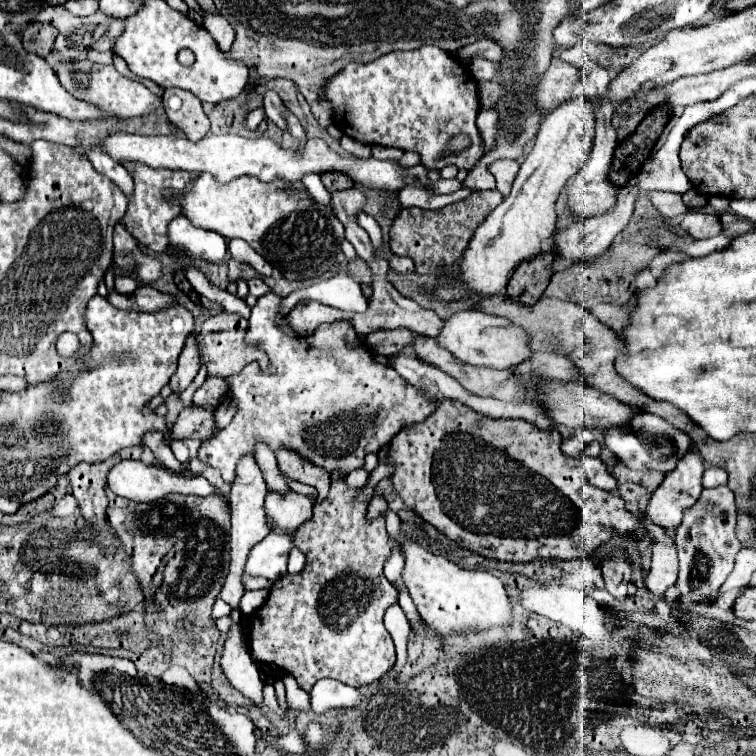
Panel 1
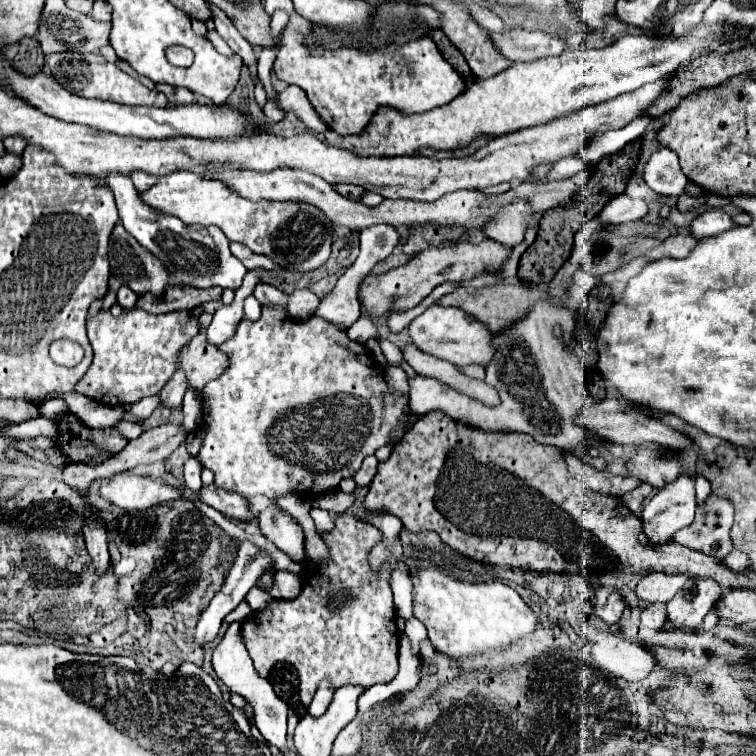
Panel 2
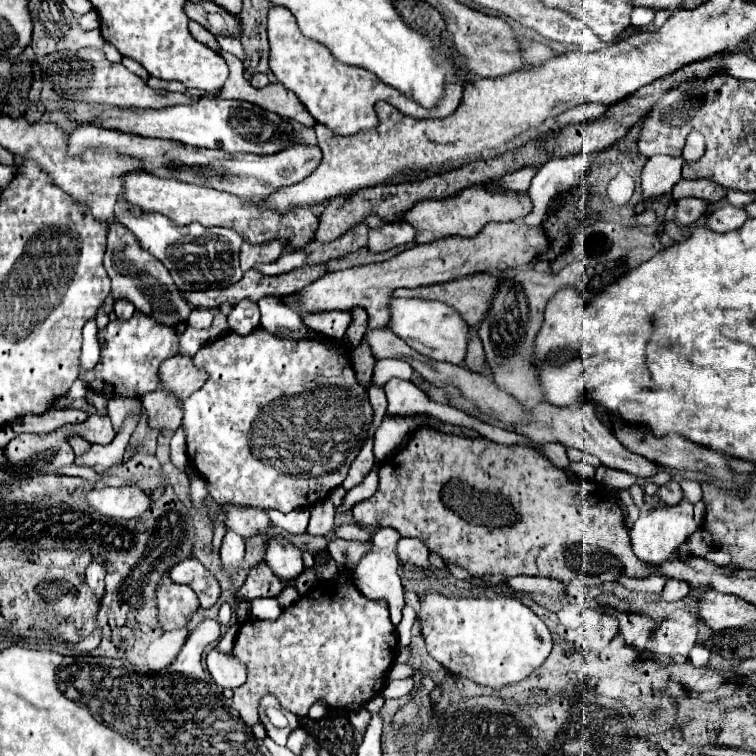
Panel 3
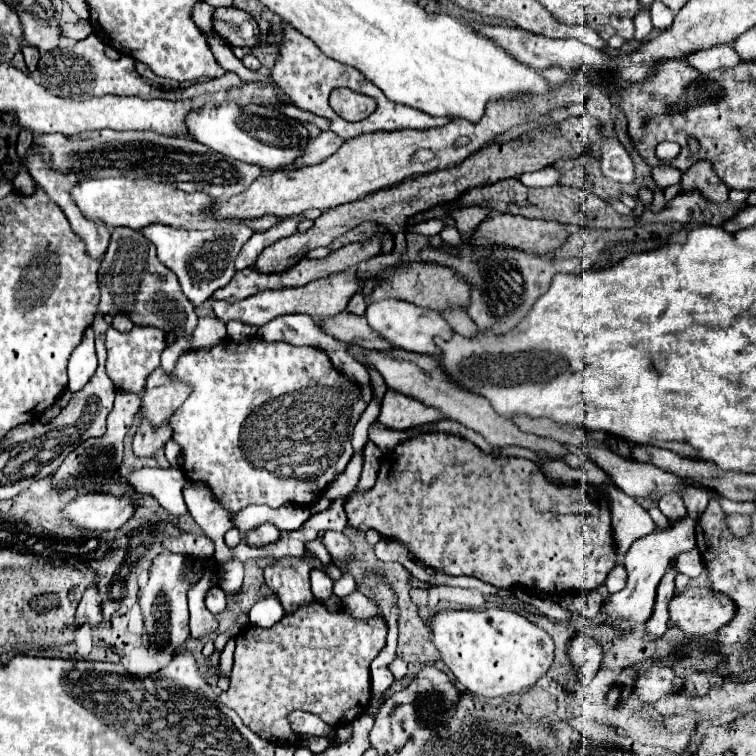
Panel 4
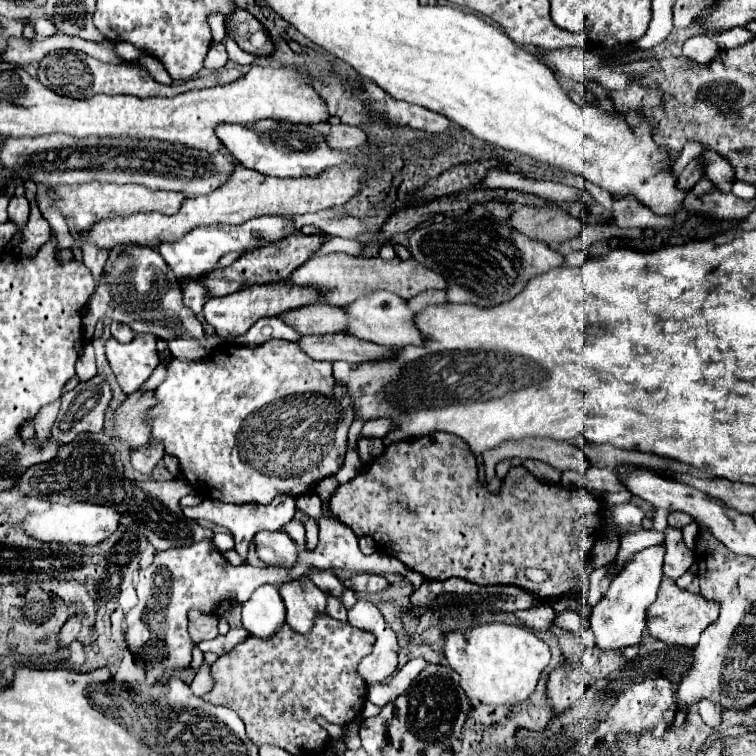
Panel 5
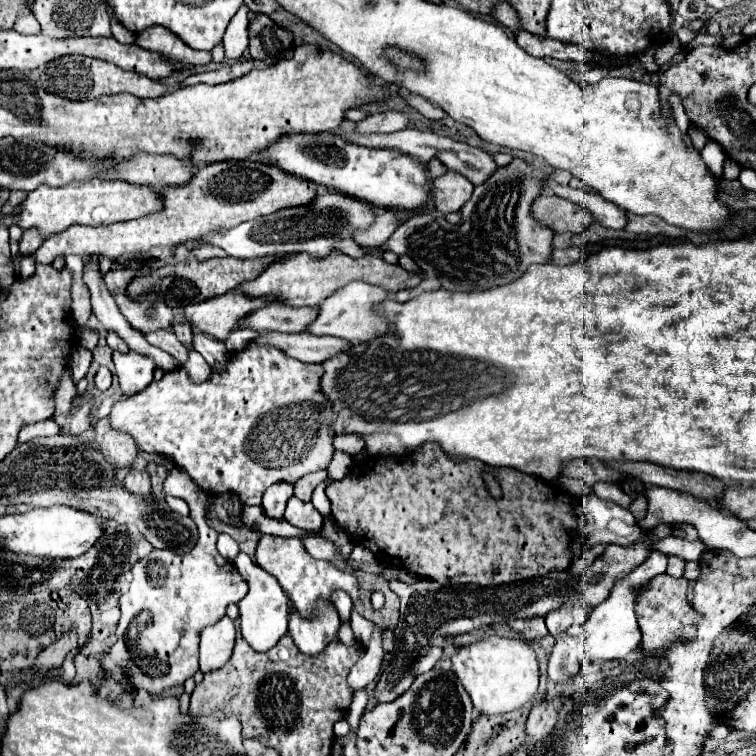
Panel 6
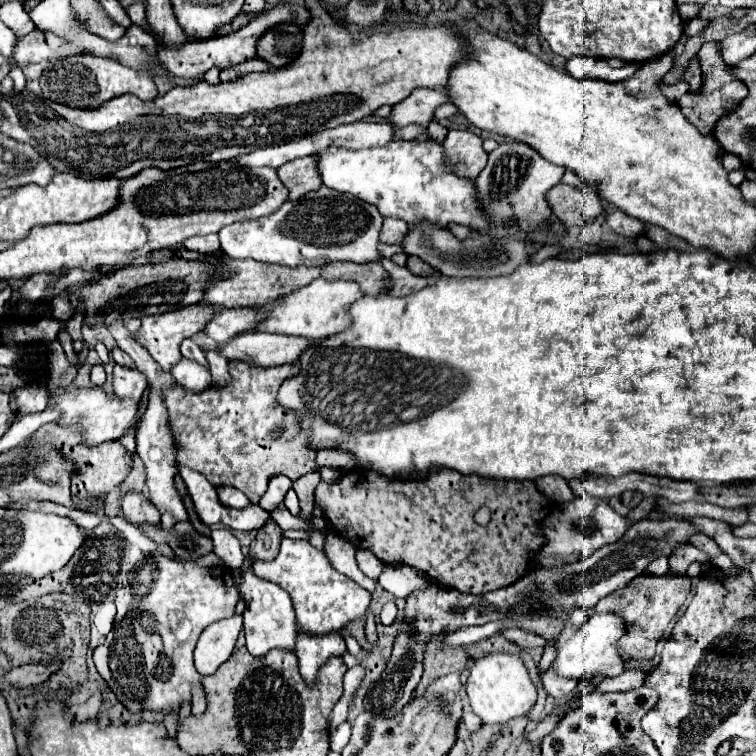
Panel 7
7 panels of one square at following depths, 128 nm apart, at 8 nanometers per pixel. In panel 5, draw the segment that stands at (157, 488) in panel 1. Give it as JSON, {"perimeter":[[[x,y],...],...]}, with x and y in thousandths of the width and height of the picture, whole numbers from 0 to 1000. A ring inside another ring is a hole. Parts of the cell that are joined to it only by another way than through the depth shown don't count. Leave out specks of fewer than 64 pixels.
{"perimeter":[[[95,664],[95,667],[69,667],[56,680],[40,680],[29,690],[29,701],[34,709],[50,717],[77,717],[77,720],[111,720],[124,722],[140,714],[156,698],[159,680],[151,672],[119,667],[119,664]],[[341,704],[336,709],[339,733],[352,749],[376,749],[386,751],[394,741],[394,722],[389,714],[376,704]]]}

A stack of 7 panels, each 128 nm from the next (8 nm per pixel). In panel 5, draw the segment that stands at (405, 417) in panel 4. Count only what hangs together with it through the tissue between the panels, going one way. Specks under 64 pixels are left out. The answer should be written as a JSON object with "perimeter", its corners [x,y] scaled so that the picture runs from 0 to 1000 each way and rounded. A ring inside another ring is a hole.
{"perimeter":[[[505,553],[505,556],[495,556],[495,558],[481,561],[476,577],[481,577],[481,579],[508,579],[519,566],[521,566],[521,558]]]}

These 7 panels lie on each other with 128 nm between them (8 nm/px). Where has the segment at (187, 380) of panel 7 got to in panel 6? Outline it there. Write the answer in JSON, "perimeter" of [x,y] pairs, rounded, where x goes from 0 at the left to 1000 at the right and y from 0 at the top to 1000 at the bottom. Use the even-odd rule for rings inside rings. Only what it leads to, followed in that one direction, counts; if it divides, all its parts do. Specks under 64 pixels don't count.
{"perimeter":[[[257,463],[249,468],[249,476],[241,479],[241,489],[249,495],[249,500],[254,505],[265,505],[265,503],[275,500],[275,495],[280,495],[280,489],[275,487],[272,476],[262,466],[257,466]]]}

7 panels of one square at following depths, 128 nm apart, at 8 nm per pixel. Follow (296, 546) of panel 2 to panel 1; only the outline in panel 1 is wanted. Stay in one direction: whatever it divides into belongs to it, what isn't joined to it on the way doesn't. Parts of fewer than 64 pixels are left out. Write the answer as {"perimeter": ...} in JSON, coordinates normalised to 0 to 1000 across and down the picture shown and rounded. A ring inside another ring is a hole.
{"perimeter":[[[354,651],[349,675],[352,675],[352,683],[360,688],[362,701],[389,706],[402,690],[413,685],[413,667],[415,667],[415,659],[407,659],[392,651],[381,651],[378,656]]]}

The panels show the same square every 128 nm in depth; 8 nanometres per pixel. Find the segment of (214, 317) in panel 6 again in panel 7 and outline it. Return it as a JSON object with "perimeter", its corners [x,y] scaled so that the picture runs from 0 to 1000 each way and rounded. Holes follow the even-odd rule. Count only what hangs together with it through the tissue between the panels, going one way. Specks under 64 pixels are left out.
{"perimeter":[[[246,405],[230,413],[220,413],[220,415],[206,415],[206,418],[190,418],[188,421],[188,431],[185,437],[177,442],[177,447],[198,466],[198,471],[220,489],[225,492],[228,484],[241,474],[238,471],[238,455],[243,447],[251,447],[254,442],[265,439],[270,434],[270,429],[280,421],[280,415],[286,413],[283,405]]]}

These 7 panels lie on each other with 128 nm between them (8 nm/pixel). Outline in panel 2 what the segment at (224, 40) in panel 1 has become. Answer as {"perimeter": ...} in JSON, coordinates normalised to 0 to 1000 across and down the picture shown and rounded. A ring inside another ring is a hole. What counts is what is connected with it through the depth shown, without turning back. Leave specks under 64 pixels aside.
{"perimeter":[[[286,40],[283,42],[275,42],[275,48],[272,48],[278,56],[280,56],[280,61],[288,66],[288,69],[294,73],[298,73],[300,75],[310,74],[310,69],[304,66],[304,61],[286,45]]]}

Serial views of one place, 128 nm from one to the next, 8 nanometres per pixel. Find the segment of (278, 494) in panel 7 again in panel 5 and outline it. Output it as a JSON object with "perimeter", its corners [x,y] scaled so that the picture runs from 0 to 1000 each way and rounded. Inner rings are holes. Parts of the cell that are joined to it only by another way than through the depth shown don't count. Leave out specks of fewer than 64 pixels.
{"perimeter":[[[365,656],[362,664],[354,668],[344,667],[296,667],[296,664],[286,664],[286,661],[270,661],[270,667],[262,667],[257,672],[243,672],[243,680],[254,688],[265,688],[265,685],[272,685],[272,688],[280,688],[283,693],[291,693],[296,698],[302,698],[312,714],[312,730],[317,733],[317,738],[323,741],[325,746],[325,733],[328,733],[328,720],[331,714],[336,712],[339,704],[344,701],[370,701],[376,698],[386,683],[389,683],[389,675],[392,675],[392,659],[389,656]]]}

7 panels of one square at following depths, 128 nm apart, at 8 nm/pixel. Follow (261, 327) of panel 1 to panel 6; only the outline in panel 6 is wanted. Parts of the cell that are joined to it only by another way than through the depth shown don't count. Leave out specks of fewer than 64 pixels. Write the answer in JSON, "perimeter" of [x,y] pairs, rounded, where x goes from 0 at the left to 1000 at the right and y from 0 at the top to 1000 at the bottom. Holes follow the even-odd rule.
{"perimeter":[[[328,458],[304,471],[294,495],[280,492],[278,503],[267,508],[251,505],[243,489],[217,495],[214,503],[201,505],[188,519],[156,529],[148,537],[143,556],[151,569],[180,579],[185,595],[214,601],[235,619],[246,622],[272,653],[310,651],[323,667],[341,669],[349,648],[362,638],[389,640],[410,624],[429,622],[442,603],[442,574],[437,569],[442,548],[423,521],[423,489],[423,481],[402,481],[381,474],[362,458]]]}

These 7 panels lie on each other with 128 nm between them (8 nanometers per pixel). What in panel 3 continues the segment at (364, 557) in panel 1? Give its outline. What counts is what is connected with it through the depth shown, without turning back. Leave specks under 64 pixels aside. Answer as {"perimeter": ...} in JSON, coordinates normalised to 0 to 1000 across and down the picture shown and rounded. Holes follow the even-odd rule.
{"perimeter":[[[460,693],[460,696],[450,696],[444,698],[444,709],[455,712],[455,714],[476,714],[476,717],[487,717],[487,701],[476,698],[474,693]],[[447,759],[442,767],[423,767],[407,786],[397,788],[384,804],[376,804],[368,820],[328,817],[317,825],[310,847],[310,868],[325,878],[328,899],[310,913],[307,937],[317,942],[328,960],[344,955],[341,931],[347,921],[360,918],[370,934],[396,948],[407,946],[410,934],[429,926],[439,939],[471,942],[484,934],[487,926],[503,918],[513,899],[513,886],[521,878],[521,860],[526,857],[524,831],[516,823],[516,812],[508,796],[481,791],[463,762]]]}

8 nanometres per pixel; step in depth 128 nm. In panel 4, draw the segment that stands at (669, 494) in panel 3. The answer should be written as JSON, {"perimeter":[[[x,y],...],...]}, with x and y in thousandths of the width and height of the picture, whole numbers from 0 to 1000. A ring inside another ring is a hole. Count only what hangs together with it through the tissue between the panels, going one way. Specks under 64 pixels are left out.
{"perimeter":[[[886,653],[881,659],[873,659],[870,661],[870,672],[876,675],[876,680],[886,688],[886,690],[897,690],[897,685],[907,685],[907,669],[905,664],[894,656],[894,653]]]}

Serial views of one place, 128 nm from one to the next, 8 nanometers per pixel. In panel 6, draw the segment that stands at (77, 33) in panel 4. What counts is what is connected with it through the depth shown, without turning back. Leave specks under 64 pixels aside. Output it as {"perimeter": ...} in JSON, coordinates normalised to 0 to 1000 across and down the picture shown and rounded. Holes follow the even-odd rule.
{"perimeter":[[[26,16],[19,26],[19,40],[26,45],[50,45],[53,42],[53,32],[45,24],[42,16]]]}

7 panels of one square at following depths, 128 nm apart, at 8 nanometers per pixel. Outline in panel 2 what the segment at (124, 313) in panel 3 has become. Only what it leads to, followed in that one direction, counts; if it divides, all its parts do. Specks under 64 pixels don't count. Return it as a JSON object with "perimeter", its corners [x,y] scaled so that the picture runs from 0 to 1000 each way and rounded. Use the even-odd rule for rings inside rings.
{"perimeter":[[[159,378],[156,389],[153,389],[153,399],[161,405],[161,410],[169,410],[169,413],[177,410],[180,407],[180,397],[183,397],[183,392],[172,381]]]}

